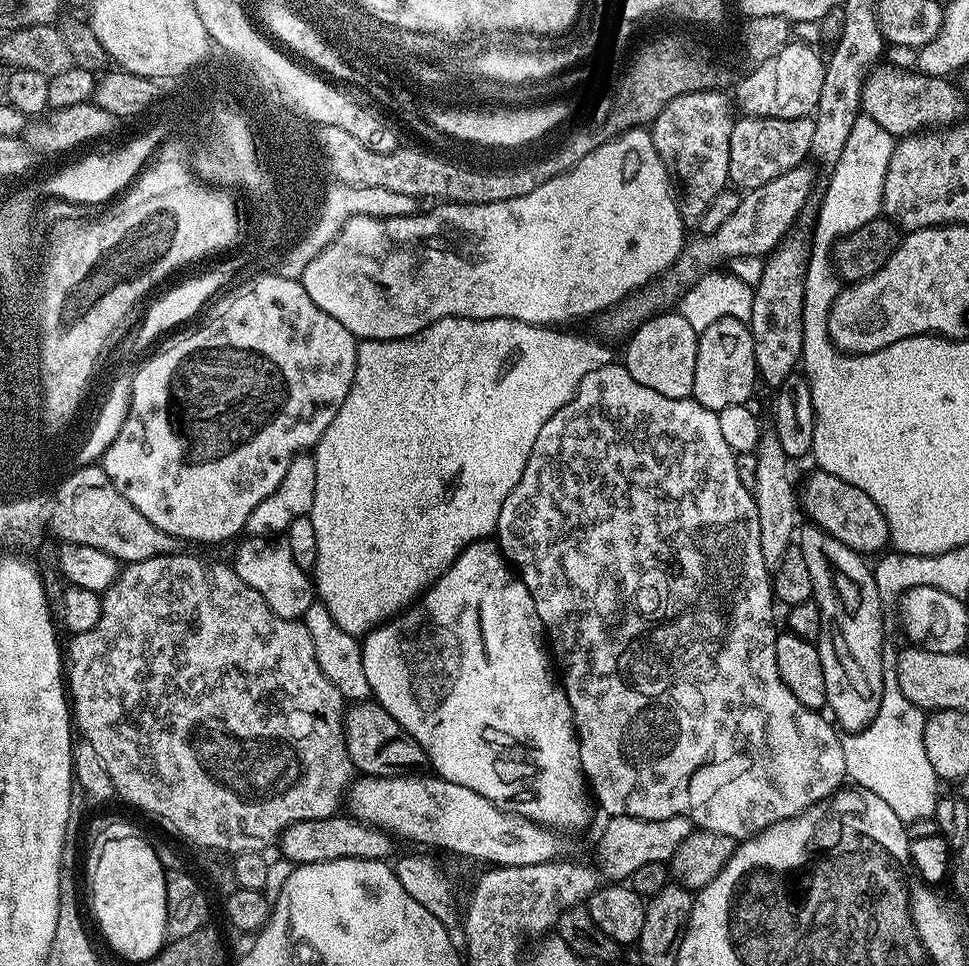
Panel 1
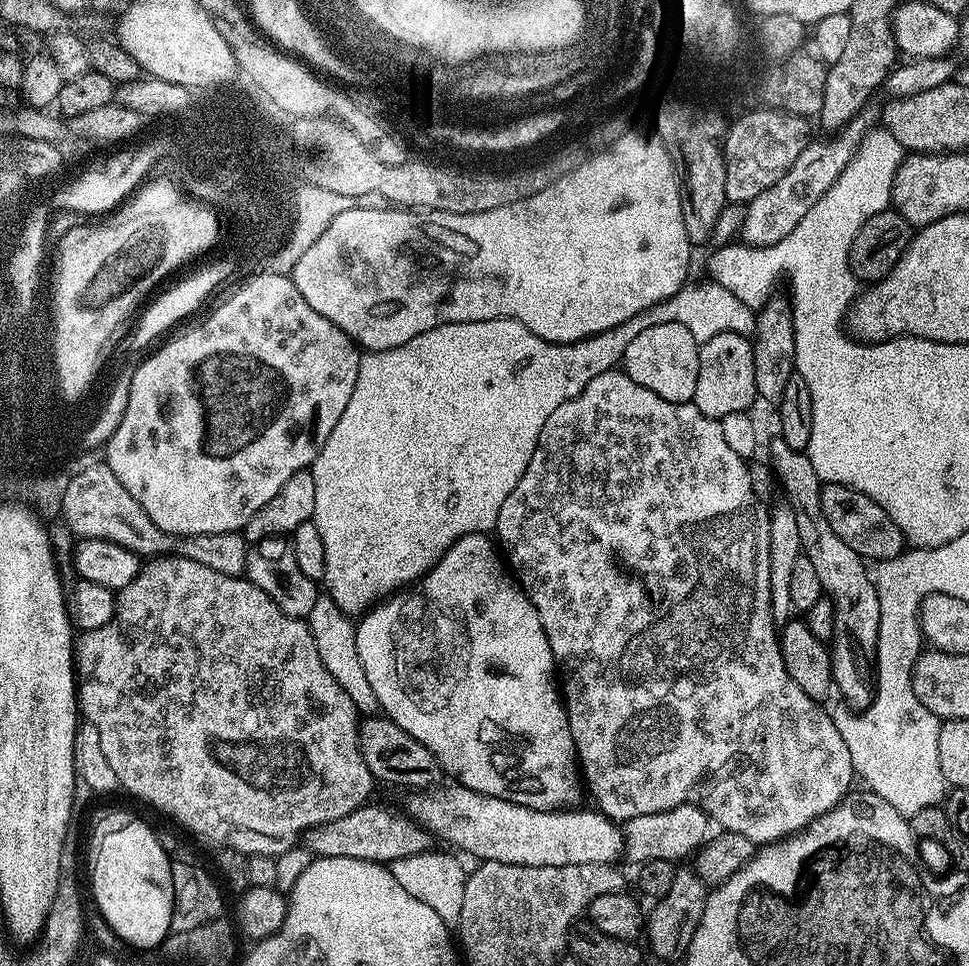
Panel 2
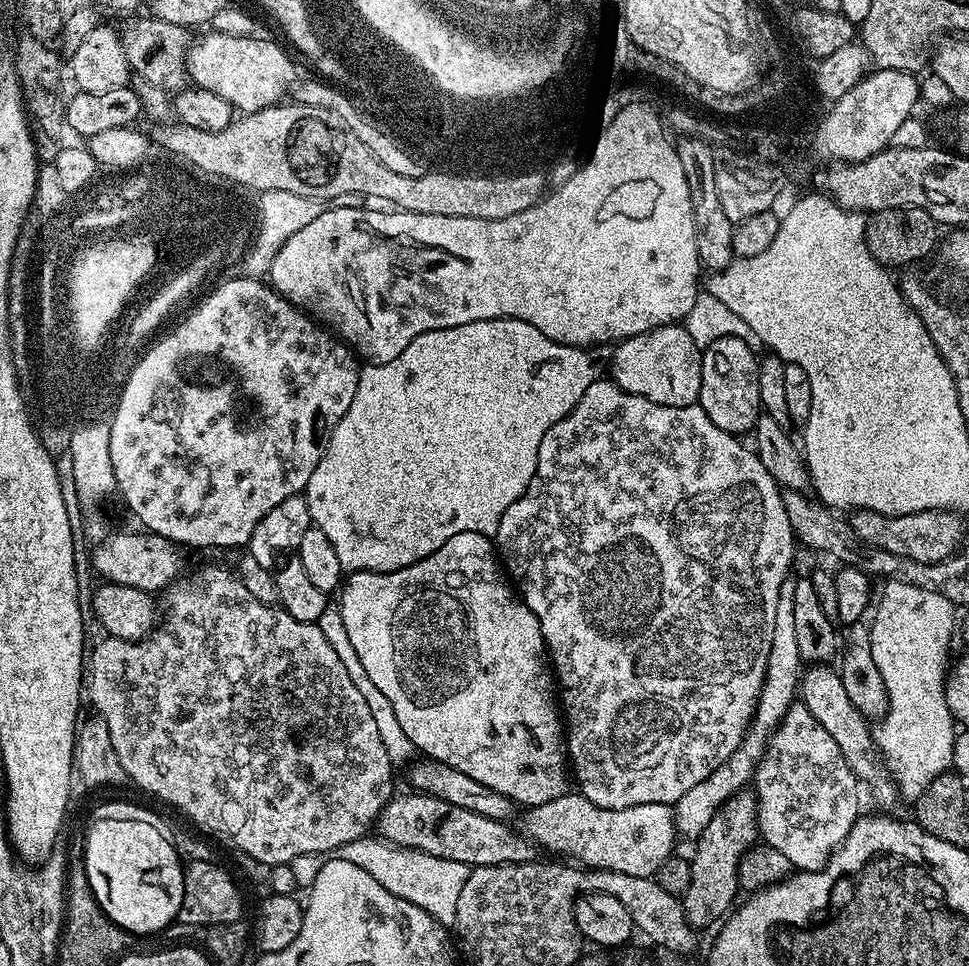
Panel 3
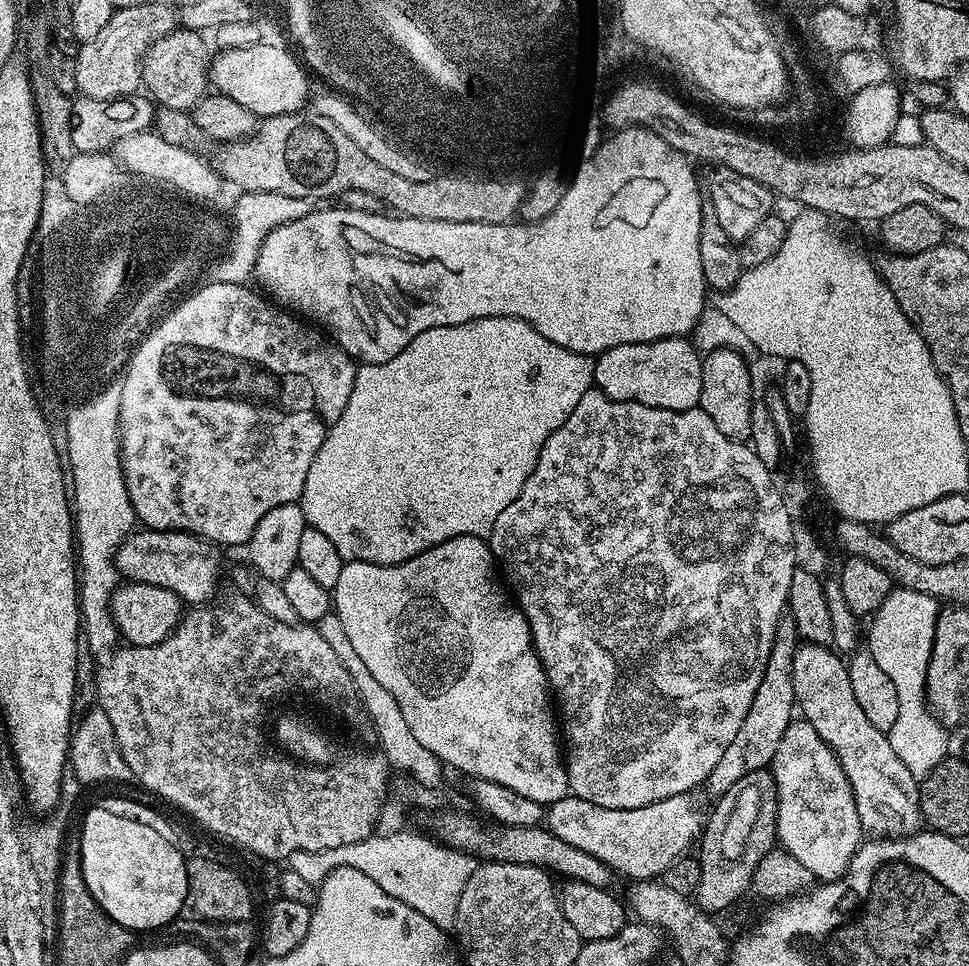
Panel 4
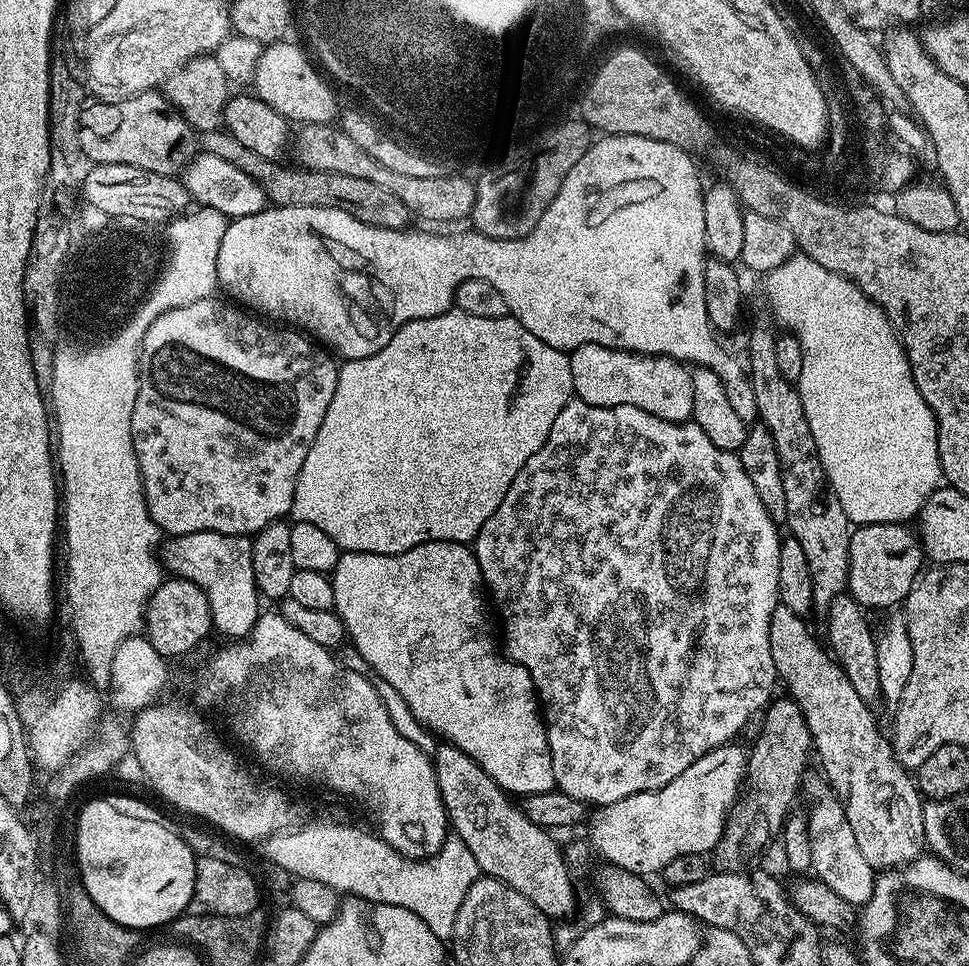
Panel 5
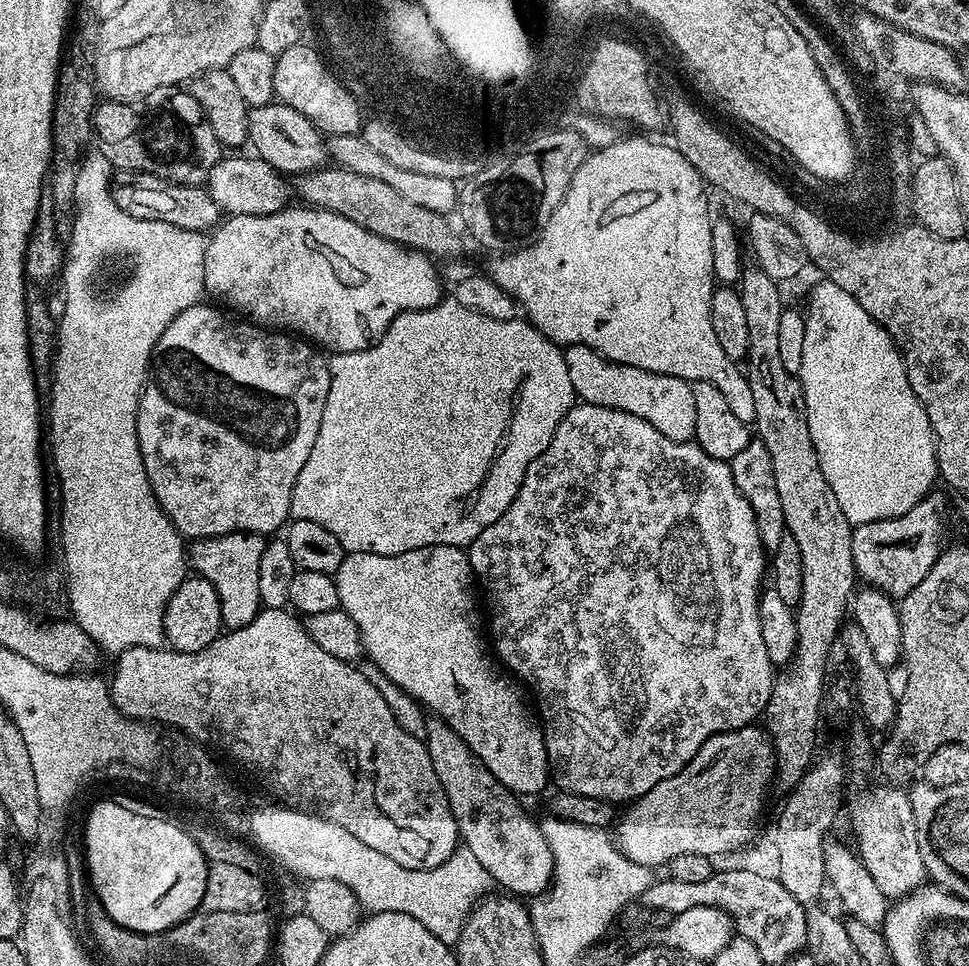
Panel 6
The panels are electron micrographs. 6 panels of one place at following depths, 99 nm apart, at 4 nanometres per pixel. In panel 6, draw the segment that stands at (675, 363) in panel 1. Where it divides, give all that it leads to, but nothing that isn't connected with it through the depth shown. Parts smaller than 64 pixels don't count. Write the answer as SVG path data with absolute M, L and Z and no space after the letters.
M570 344L563 349L564 357L566 358L566 376L570 378L570 386L574 386L577 397L583 403L586 404L597 404L603 408L617 408L622 410L626 414L634 414L638 418L642 418L646 422L650 422L650 426L654 426L654 430L658 430L670 438L674 442L682 442L683 440L692 440L696 434L696 413L694 411L694 390L692 389L692 384L689 381L683 380L682 378L674 378L670 374L654 374L650 370L642 370L638 366L626 366L625 364L615 364L613 360L606 360L603 356L599 354L592 348L587 348L581 344Z

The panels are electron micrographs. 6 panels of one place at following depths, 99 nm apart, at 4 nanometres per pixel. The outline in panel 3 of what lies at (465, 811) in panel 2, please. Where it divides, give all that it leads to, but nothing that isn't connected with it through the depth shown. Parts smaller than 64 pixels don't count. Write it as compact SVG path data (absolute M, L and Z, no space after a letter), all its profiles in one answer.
M565 794L554 798L554 802L534 804L524 816L524 832L533 845L545 848L548 852L557 852L557 857L572 862L581 862L591 868L618 870L622 874L655 877L658 866L671 855L672 836L674 837L673 809L666 804L643 804L629 808L599 808L586 797L579 794Z

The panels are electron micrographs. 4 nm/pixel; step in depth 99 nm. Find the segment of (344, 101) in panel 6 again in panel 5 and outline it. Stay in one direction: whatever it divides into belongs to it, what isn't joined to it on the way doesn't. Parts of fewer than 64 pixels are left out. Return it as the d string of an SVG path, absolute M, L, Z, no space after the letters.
M273 42L263 49L261 56L257 60L256 69L250 79L251 86L256 87L254 89L254 95L257 99L261 100L270 106L278 114L282 114L285 120L289 122L295 122L297 125L303 126L305 124L325 124L325 117L333 109L337 109L337 99L334 98L328 101L328 97L331 96L331 90L325 78L319 76L311 70L311 62L307 51L299 43L296 44L284 44L285 42Z

